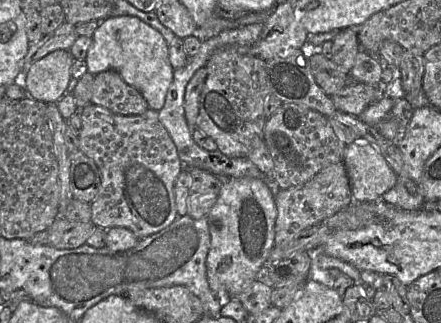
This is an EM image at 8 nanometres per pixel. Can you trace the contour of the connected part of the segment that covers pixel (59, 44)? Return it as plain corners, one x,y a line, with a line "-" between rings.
65,22
57,28
54,33
44,36
37,43
30,44
27,55
23,61
22,74
26,74
36,61
55,50
69,51
78,37
76,26

